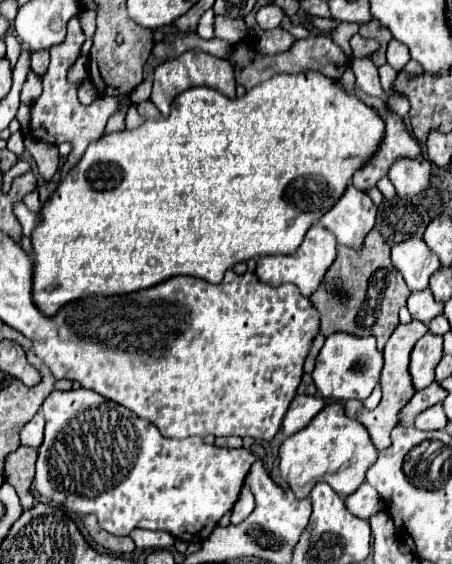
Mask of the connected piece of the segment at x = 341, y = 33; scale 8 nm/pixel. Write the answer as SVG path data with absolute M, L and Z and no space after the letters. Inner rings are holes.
M341 22L337 25L336 29L330 35L332 40L342 48L344 54L348 58L353 57L352 49L350 46L350 38L357 34L359 31L360 25L357 23L346 23Z

